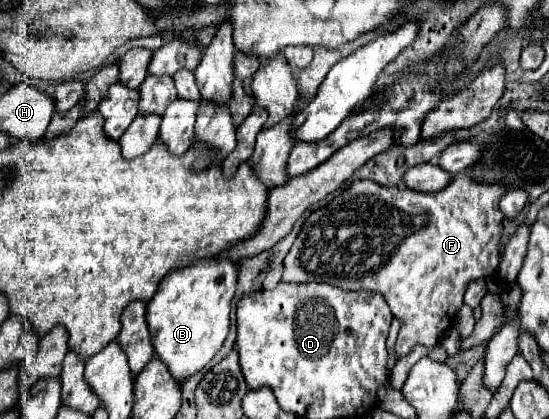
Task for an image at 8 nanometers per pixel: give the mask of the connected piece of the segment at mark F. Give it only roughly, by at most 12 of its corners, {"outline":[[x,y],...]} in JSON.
{"outline":[[354,181],[284,281],[382,293],[396,355],[498,267],[502,185]]}

